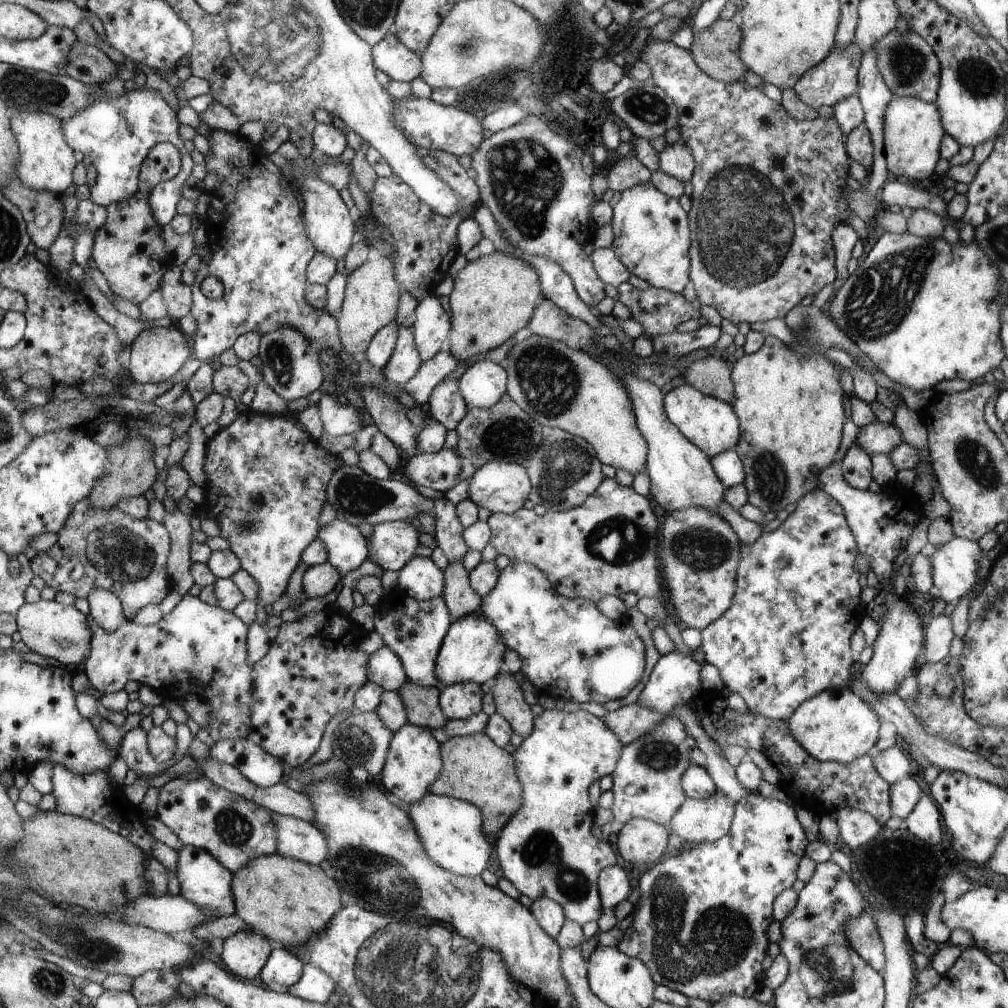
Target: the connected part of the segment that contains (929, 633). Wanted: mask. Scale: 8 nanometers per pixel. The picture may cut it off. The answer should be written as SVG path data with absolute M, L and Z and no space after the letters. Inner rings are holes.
M944 612L934 616L926 627L926 660L936 663L950 655L950 646L955 634L950 616Z

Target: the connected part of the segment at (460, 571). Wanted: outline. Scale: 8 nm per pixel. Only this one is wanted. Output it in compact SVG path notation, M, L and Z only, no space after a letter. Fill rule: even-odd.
M464 560L449 562L444 571L445 593L442 594L442 596L446 602L446 606L449 607L450 616L452 616L453 620L464 618L464 616L470 616L470 614L476 614L476 612L481 610L481 596L472 586L470 586L470 571L465 569L463 562Z

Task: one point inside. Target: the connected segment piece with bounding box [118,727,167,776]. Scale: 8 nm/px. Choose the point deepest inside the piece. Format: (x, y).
(134, 752)

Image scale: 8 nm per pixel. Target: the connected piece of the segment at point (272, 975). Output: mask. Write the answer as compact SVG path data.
M275 945L269 960L262 967L257 982L279 990L290 988L301 980L305 963L285 947Z

